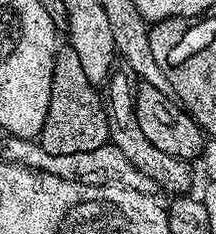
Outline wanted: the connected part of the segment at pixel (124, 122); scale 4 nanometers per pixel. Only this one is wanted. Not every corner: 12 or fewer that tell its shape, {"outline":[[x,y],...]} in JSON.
{"outline":[[135,84],[104,87],[110,142],[163,192],[191,190],[191,164],[156,149],[136,125]]}

